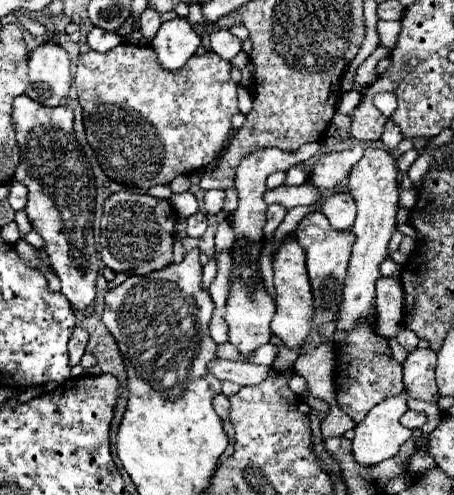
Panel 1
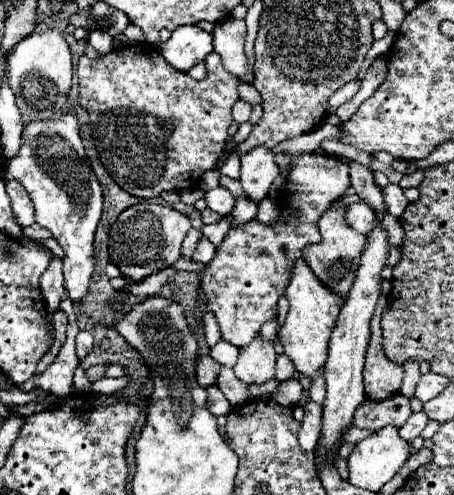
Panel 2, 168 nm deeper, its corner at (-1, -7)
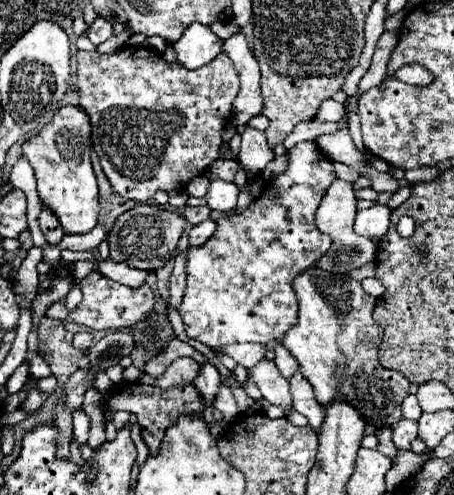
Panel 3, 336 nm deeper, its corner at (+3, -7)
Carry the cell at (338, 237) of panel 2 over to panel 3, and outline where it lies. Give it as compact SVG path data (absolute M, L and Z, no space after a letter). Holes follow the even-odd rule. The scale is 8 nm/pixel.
M335 179L331 183L331 187L327 189L319 209L315 211L315 223L317 223L317 229L321 233L327 233L331 239L333 239L333 245L331 249L319 259L317 267L319 269L325 269L325 271L333 271L333 273L349 273L369 261L375 261L375 249L377 245L371 241L371 239L365 239L365 237L359 237L355 231L353 231L353 221L355 221L355 213L357 213L357 207L355 207L355 195L353 195L353 183L345 183L341 179Z

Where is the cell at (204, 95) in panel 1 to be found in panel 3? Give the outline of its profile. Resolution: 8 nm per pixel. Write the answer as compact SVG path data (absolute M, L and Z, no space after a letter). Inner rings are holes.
M123 47L111 55L77 51L79 105L91 117L91 141L111 187L133 201L151 199L157 191L183 189L193 177L203 175L219 159L221 133L229 123L233 99L239 93L239 75L231 59L221 53L209 65L189 71L181 63L167 63L145 47Z

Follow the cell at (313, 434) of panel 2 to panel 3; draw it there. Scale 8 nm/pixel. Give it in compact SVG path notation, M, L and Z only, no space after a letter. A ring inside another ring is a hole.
M297 371L289 379L289 383L291 383L291 395L293 395L293 409L303 413L309 419L309 425L313 429L319 429L325 419L325 413L313 395L311 383L305 379L305 375L301 375L301 371Z

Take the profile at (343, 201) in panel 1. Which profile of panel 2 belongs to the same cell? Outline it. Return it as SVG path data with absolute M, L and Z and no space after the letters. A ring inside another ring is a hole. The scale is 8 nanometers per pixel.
M351 203L351 205L347 205L347 211L345 211L345 223L359 233L367 233L375 227L377 217L375 217L375 211L369 205Z

